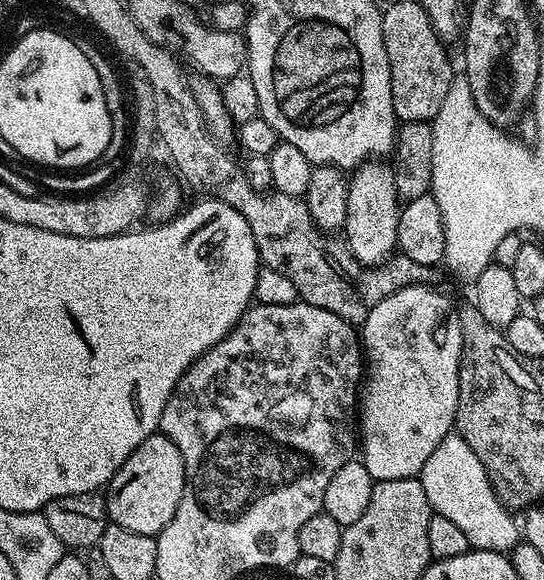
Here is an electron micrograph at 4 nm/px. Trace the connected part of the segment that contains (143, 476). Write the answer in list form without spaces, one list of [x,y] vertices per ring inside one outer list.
[[[161,433],[149,435],[131,453],[128,461],[124,461],[124,465],[120,465],[120,469],[105,488],[104,498],[109,522],[124,525],[124,529],[132,529],[132,533],[144,533],[156,537],[162,532],[164,525],[168,525],[168,521],[172,521],[183,495],[187,494],[186,475],[188,479],[186,455],[183,448]]]

